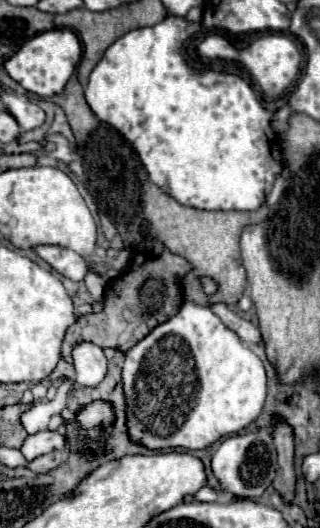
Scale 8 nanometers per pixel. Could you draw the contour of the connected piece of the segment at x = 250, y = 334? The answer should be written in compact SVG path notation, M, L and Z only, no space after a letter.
M214 303L214 305L210 305L210 309L212 309L214 315L218 315L218 317L222 319L222 323L224 323L230 331L234 331L242 341L246 341L246 343L260 343L260 331L258 331L258 327L256 327L254 323L250 323L250 321L238 317L232 309L228 309L228 305L224 305L224 303Z

